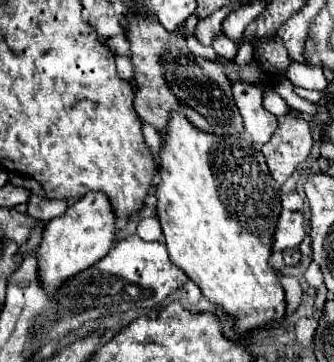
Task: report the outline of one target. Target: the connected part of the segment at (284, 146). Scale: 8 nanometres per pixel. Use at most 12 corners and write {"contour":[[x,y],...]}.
{"contour":[[279,116],[261,150],[271,176],[283,184],[311,152],[303,118]]}

